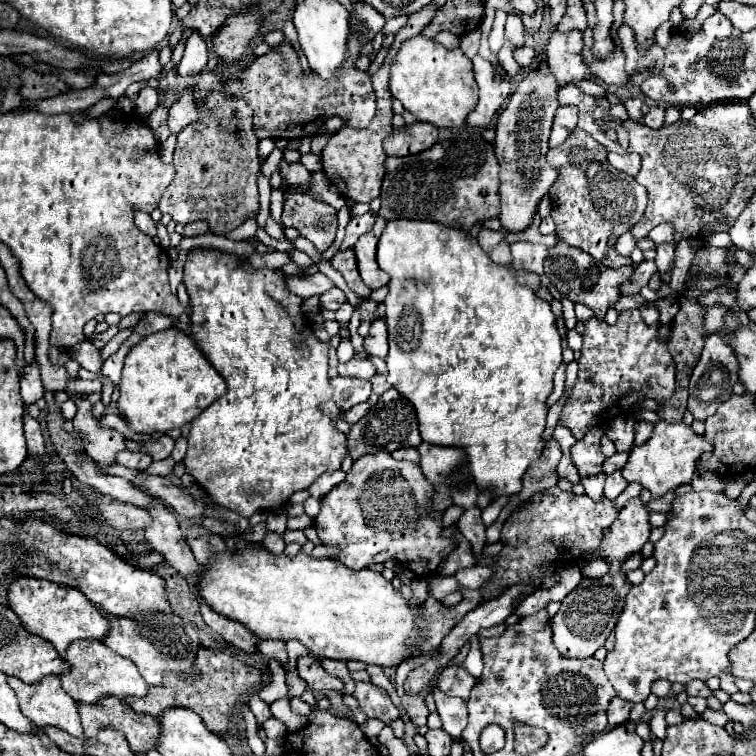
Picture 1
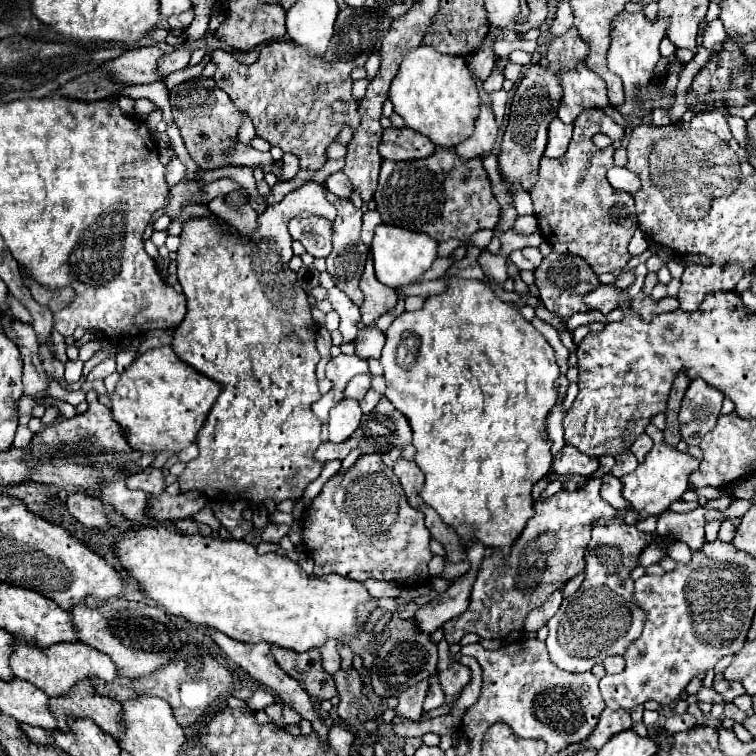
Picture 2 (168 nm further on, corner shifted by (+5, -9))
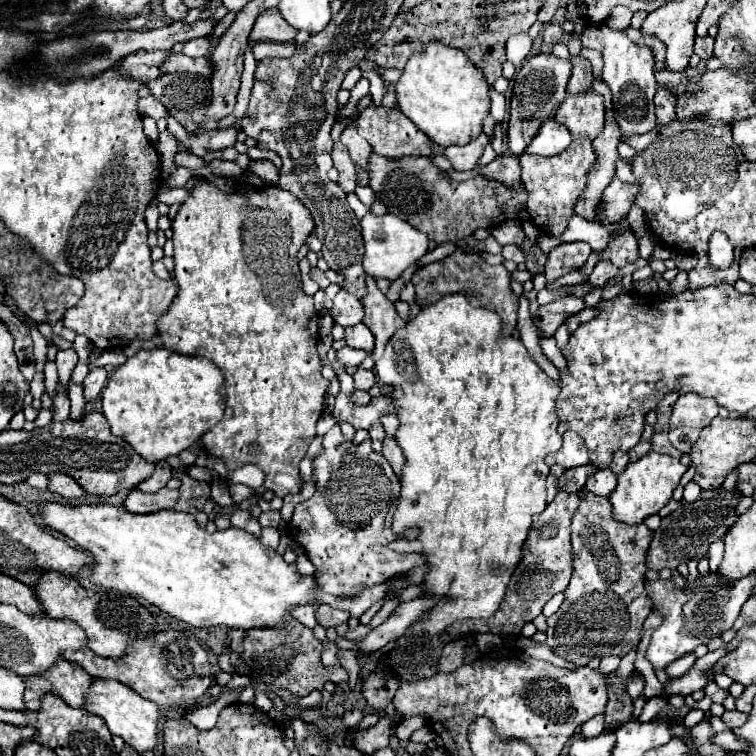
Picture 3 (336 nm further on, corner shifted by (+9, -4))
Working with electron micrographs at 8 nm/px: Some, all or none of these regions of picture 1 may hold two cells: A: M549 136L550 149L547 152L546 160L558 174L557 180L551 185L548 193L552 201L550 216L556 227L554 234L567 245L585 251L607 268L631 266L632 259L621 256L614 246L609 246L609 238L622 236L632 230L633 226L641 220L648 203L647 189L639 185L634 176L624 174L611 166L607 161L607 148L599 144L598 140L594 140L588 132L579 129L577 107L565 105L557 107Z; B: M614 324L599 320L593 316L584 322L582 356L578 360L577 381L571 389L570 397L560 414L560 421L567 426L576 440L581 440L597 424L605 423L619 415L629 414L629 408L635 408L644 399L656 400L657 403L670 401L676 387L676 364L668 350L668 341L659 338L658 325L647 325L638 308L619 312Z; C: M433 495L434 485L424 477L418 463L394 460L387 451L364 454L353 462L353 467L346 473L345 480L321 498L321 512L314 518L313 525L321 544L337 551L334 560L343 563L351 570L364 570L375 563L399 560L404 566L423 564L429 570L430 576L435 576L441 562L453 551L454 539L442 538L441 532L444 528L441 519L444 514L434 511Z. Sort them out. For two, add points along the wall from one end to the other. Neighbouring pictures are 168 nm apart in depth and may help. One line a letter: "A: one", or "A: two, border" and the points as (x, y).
A: two, border (577, 127), (560, 145), (550, 148)
B: one
C: one

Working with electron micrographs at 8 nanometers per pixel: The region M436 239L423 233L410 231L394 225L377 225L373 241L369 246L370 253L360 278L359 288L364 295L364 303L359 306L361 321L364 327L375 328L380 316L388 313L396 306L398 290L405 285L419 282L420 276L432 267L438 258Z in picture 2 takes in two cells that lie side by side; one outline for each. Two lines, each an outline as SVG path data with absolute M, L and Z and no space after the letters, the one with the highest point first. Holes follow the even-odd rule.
M377 225L373 241L369 246L370 253L373 255L376 278L380 283L397 291L405 285L419 282L420 276L426 273L438 258L438 243L430 235L394 225Z
M369 253L359 282L360 291L364 295L364 303L359 306L361 321L364 327L375 328L380 316L388 313L396 306L398 291L378 281L373 267L373 255Z

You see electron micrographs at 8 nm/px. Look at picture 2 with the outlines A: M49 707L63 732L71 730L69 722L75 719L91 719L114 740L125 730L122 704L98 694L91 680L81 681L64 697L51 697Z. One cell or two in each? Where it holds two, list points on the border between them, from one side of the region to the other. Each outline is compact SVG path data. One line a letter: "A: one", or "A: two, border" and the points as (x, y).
A: one

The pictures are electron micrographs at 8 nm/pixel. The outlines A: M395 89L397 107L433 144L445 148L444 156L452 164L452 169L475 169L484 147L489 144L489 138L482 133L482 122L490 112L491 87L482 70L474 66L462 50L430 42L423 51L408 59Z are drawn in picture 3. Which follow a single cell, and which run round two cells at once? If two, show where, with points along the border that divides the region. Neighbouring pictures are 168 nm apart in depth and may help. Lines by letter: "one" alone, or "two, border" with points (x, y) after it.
A: two, border (481, 133), (464, 145), (452, 144), (445, 148)

